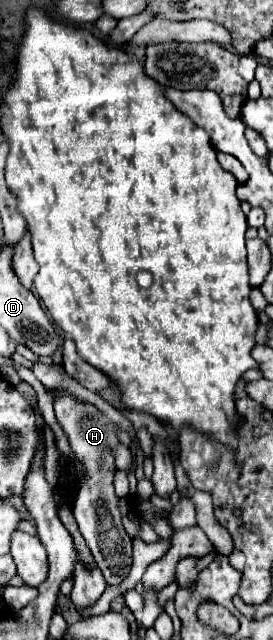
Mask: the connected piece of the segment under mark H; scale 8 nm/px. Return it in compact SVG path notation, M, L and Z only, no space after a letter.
M56 388L54 396L54 412L60 428L68 436L72 456L76 462L84 466L84 474L78 476L76 494L74 494L74 518L78 528L98 564L108 584L118 584L122 578L128 576L132 566L132 538L126 534L122 516L130 512L130 498L118 498L114 492L114 448L120 446L120 438L116 434L116 424L108 420L94 404L80 402L74 398L66 388Z

